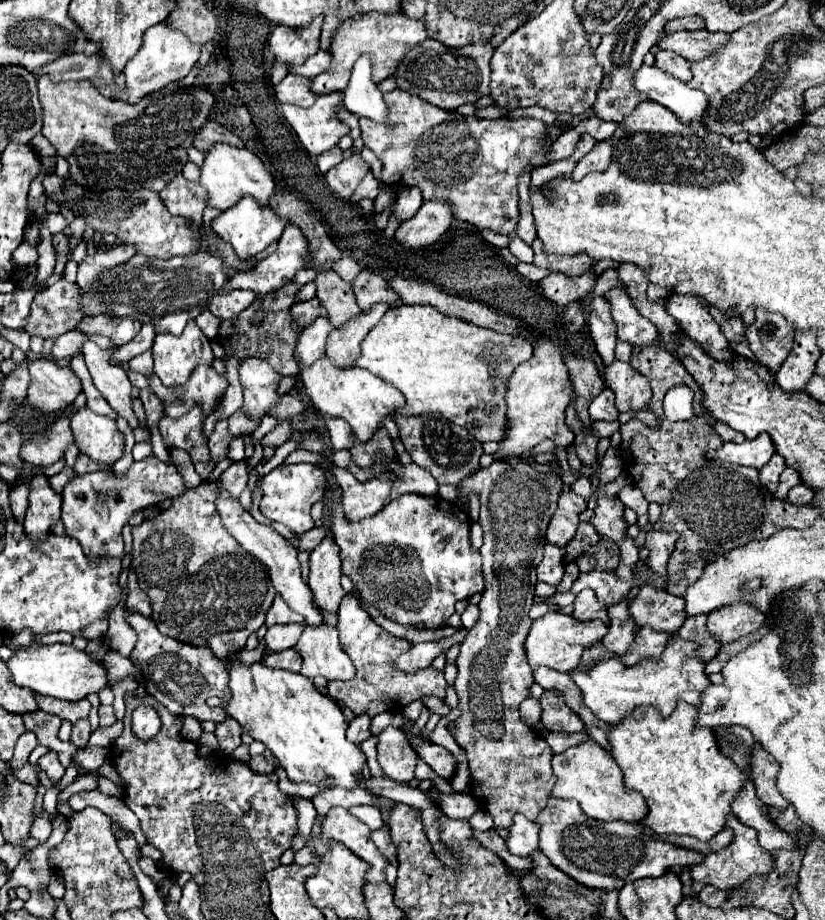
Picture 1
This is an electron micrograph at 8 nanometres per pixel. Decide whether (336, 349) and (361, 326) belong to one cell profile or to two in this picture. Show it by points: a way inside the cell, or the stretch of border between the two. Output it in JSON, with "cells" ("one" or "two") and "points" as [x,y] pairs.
{"cells":"one","points":[[351,343]]}

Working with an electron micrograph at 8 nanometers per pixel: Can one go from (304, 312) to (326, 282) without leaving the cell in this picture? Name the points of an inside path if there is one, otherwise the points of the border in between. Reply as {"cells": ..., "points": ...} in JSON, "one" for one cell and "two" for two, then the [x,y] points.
{"cells":"two","points":[[316,297],[321,301],[322,307],[326,308],[326,311],[328,312],[328,317]]}

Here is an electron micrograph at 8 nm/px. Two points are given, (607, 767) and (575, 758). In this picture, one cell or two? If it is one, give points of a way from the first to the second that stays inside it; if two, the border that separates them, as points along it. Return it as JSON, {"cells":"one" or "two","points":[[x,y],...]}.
{"cells":"one","points":[[591,762]]}

